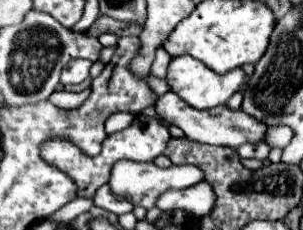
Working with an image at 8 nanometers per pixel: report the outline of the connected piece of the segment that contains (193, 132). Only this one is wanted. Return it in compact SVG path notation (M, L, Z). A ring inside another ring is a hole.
M169 91L165 95L161 95L161 97L157 97L155 111L165 123L177 125L179 129L183 129L187 139L197 141L197 143L207 143L207 145L225 145L225 147L237 149L243 143L259 143L259 141L263 141L265 129L267 129L261 121L257 121L255 117L247 115L241 109L233 111L227 105L219 105L217 109L199 111L199 109L193 109L189 103L181 101L175 93L169 93Z

